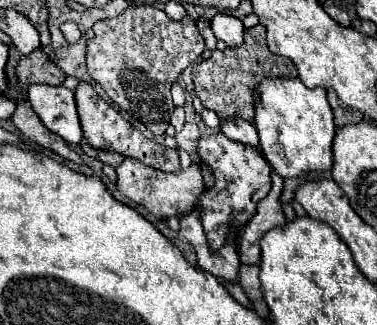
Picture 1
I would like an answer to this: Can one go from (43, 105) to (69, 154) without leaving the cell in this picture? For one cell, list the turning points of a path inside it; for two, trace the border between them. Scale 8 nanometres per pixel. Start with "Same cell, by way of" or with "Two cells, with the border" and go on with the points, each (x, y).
Two cells, with the border (28, 100), (38, 118), (44, 123), (44, 126), (50, 132), (61, 136), (69, 145), (73, 146)

